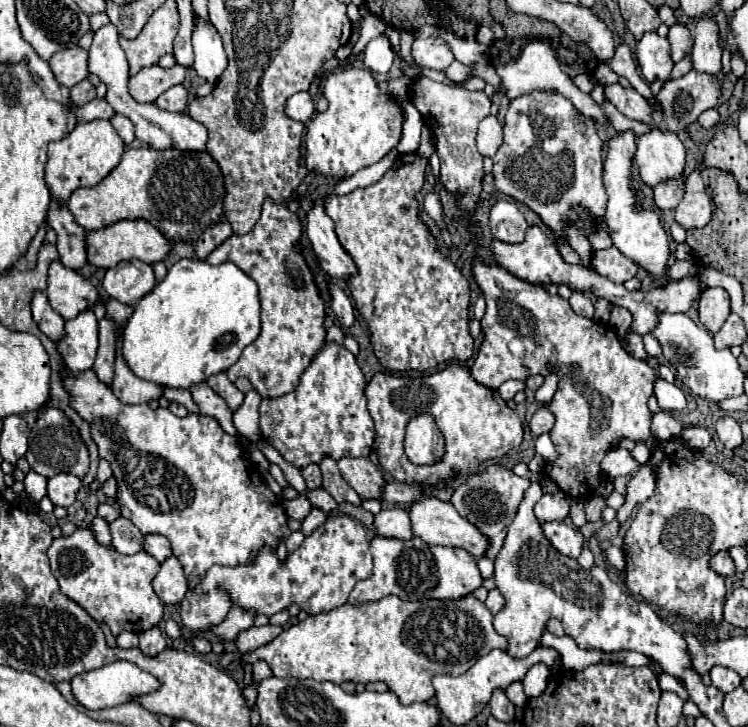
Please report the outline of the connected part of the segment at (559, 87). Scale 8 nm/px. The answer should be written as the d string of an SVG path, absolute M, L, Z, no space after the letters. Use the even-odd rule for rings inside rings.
M531 40L523 46L521 50L521 56L509 64L509 66L501 66L497 68L497 74L503 78L503 86L505 86L505 96L507 98L517 98L521 94L529 94L533 90L555 90L555 92L561 92L565 98L569 98L573 102L573 106L577 108L579 114L595 120L595 122L607 122L607 116L603 114L603 108L599 104L595 104L589 94L583 94L573 82L571 78L559 68L559 62L551 50L551 46L547 42L541 42L541 40Z

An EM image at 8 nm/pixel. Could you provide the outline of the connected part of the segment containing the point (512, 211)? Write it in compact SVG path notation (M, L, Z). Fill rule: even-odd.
M497 202L491 208L489 226L491 226L493 238L501 242L511 242L511 244L525 240L525 232L529 228L523 212L513 202Z

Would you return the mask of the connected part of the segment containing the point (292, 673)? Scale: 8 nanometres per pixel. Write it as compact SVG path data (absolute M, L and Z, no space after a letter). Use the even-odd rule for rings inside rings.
M385 596L377 602L367 602L361 606L343 604L341 608L333 608L329 612L321 612L315 616L307 616L299 624L283 630L275 640L257 648L255 652L246 653L241 660L232 662L228 669L234 671L243 662L253 664L257 660L265 660L275 676L279 678L313 678L313 680L329 680L341 684L345 680L351 682L385 682L391 692L395 692L401 704L413 702L429 702L435 692L431 686L433 676L437 674L463 674L467 672L477 658L485 656L493 648L507 650L509 642L505 636L497 634L493 628L493 614L479 602L475 596L465 596L461 600L425 600L425 602L403 602L397 596Z

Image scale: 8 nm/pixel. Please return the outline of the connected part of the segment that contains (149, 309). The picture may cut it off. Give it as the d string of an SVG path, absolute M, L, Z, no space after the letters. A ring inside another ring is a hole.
M183 258L173 264L167 276L135 306L123 328L121 354L133 374L141 380L149 380L167 388L189 390L193 384L201 384L201 380L207 380L209 376L225 372L231 364L239 360L243 348L259 336L259 314L261 304L257 296L257 284L235 264L225 262L219 266L211 266L205 260ZM227 334L233 340L229 344L221 344L221 338Z

